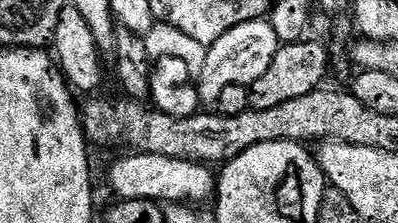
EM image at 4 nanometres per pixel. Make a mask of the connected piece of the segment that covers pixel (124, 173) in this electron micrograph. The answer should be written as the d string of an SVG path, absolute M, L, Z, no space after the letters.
M128 153L112 167L108 179L112 182L112 191L121 200L155 199L168 205L200 205L203 199L211 200L216 190L217 180L211 166L192 163L189 159L171 159L161 155Z

